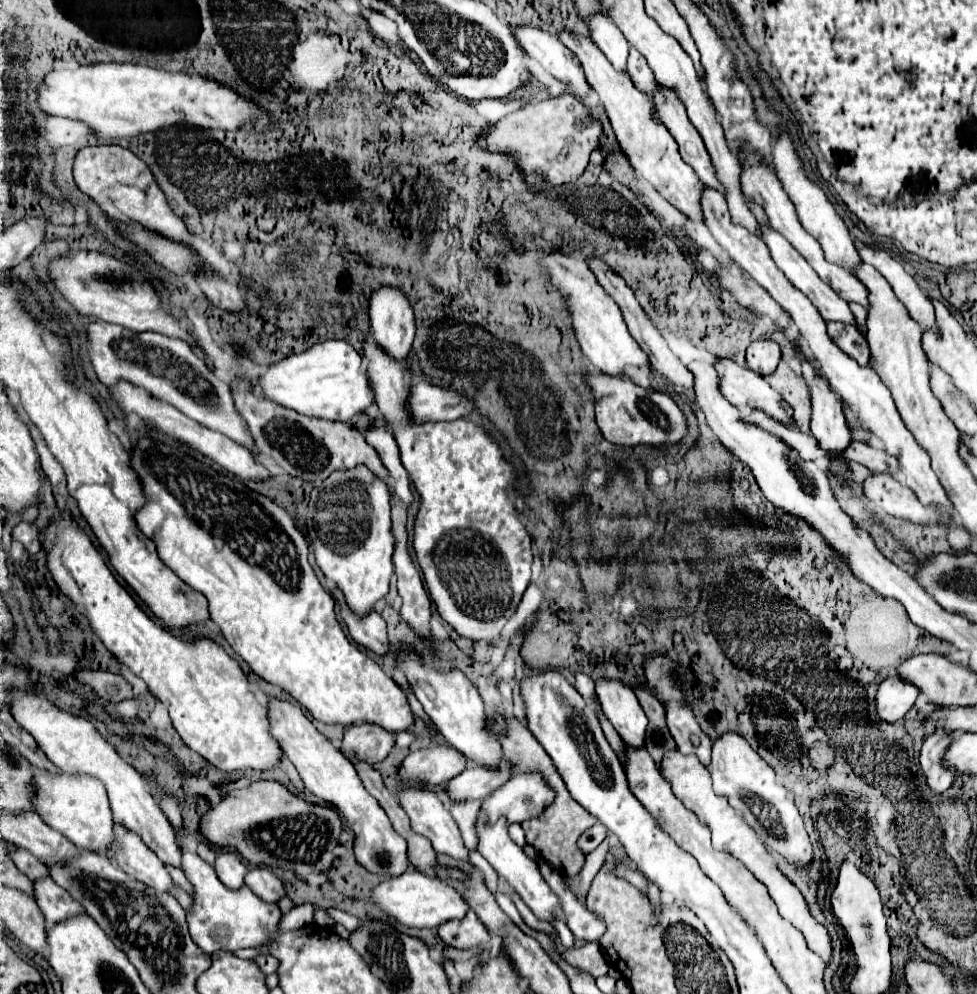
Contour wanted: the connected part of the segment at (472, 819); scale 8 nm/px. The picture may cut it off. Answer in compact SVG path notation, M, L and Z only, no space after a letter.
M480 800L478 802L464 802L464 804L454 804L450 806L452 818L458 822L458 828L462 832L464 844L468 850L478 850L478 834L476 834L476 816L480 812Z

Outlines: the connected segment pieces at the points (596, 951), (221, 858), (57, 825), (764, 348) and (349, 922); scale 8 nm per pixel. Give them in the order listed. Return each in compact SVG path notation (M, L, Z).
M586 944L586 946L580 946L580 948L572 948L568 952L562 952L562 954L558 952L558 956L564 962L568 962L570 966L578 968L580 972L590 974L592 978L608 974L608 968L610 968L598 944Z
M218 850L216 856L216 876L220 882L232 890L238 890L244 884L244 874L248 872L248 866L242 864L240 856L230 850Z
M40 770L40 774L36 776L36 784L38 784L40 792L36 792L34 806L36 806L36 812L40 814L40 818L48 826L62 832L76 848L82 848L82 850L106 854L114 846L114 842L116 842L114 818L112 818L112 810L108 806L106 790L98 780L76 776L76 774L52 776L52 774Z
M762 340L762 342L752 342L748 346L748 366L766 376L776 370L780 362L780 346L774 340Z
M329 908L327 912L336 924L343 925L349 932L356 930L361 925L359 919L339 909Z

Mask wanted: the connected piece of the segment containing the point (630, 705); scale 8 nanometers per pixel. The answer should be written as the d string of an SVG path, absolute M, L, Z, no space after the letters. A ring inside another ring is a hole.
M596 680L596 694L608 722L616 728L628 748L642 748L646 740L648 718L638 704L636 694L618 680Z

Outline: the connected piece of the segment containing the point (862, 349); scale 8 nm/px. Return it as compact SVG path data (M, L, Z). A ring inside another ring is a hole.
M826 322L826 326L828 326L828 336L844 354L854 358L860 366L868 366L868 354L870 354L868 342L864 342L866 338L858 334L854 326L846 326L842 322Z

